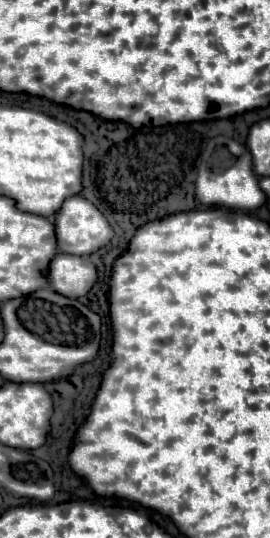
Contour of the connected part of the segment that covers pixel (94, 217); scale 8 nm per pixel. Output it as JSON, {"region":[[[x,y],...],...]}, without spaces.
{"region":[[[72,196],[56,214],[58,250],[76,256],[90,256],[114,238],[106,216],[86,198]]]}

